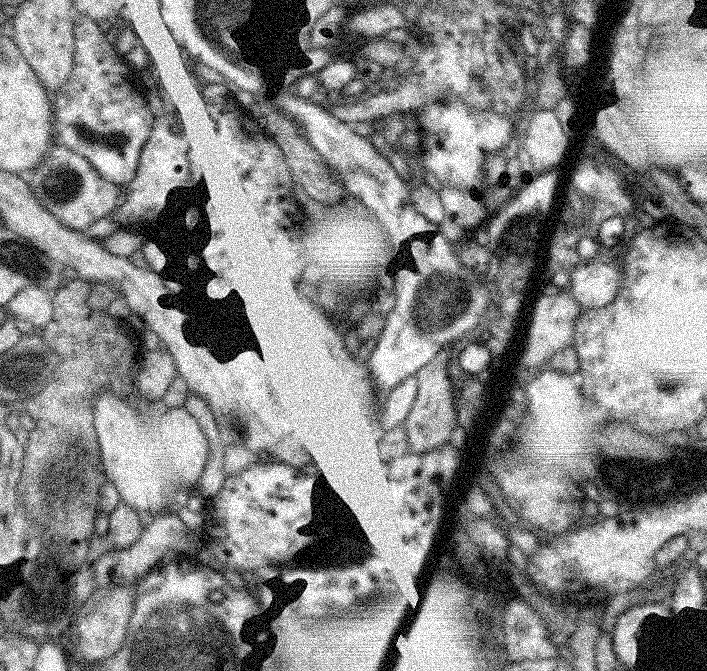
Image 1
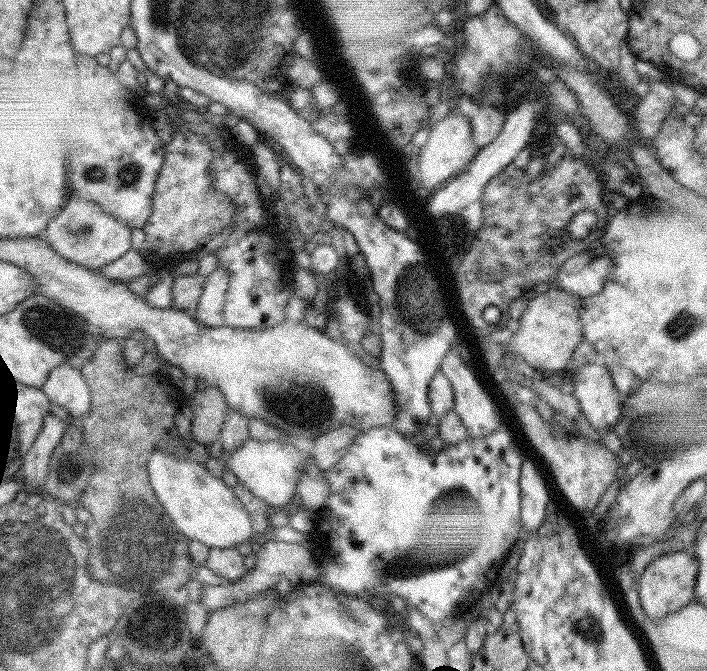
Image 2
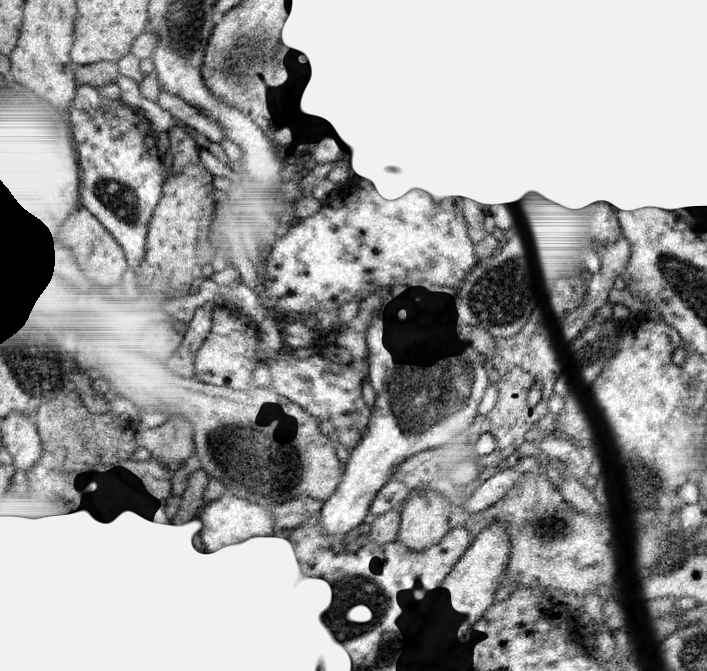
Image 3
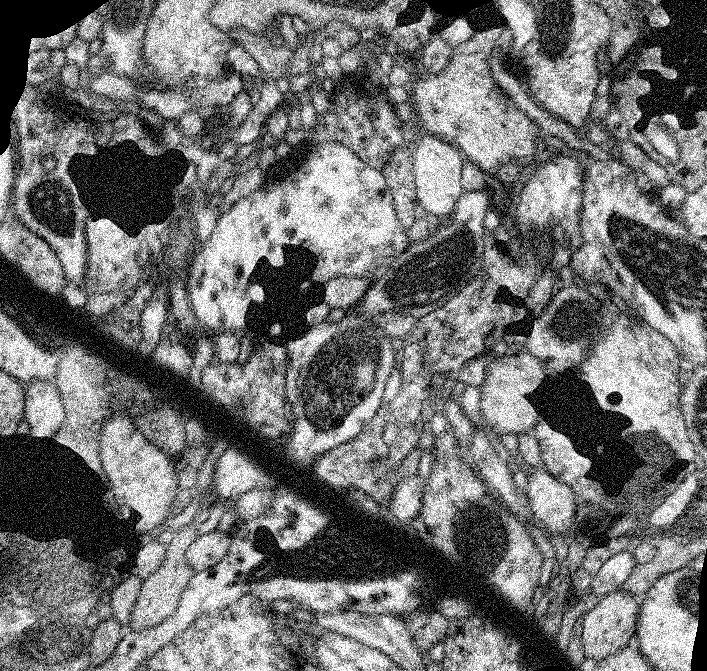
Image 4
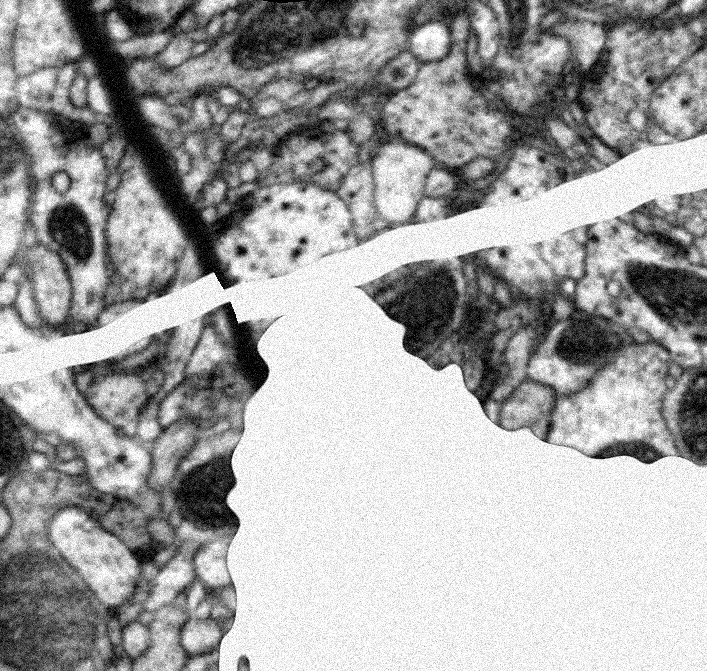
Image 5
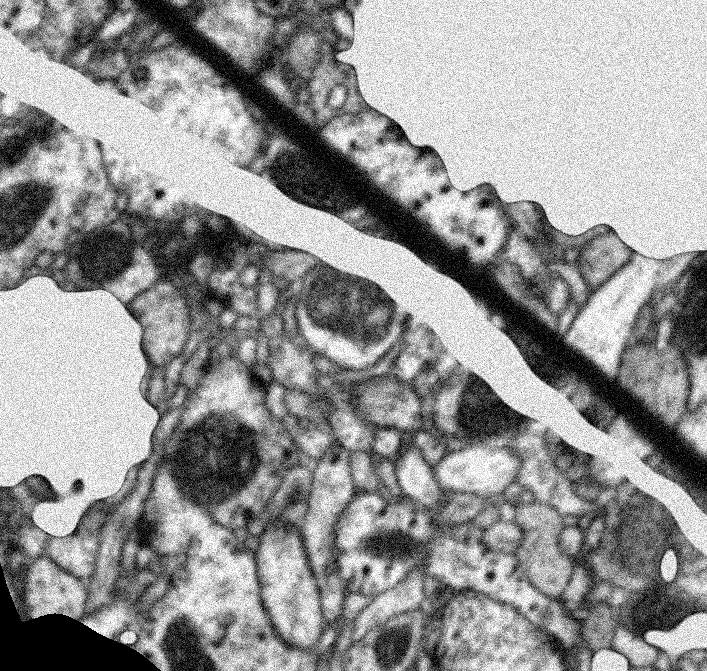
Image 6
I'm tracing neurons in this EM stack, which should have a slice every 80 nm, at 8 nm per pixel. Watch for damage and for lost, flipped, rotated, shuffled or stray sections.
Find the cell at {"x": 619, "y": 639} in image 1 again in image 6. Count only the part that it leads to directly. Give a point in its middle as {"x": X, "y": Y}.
{"x": 53, "y": 601}

